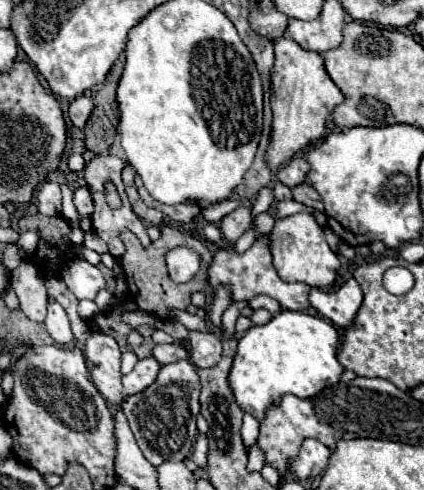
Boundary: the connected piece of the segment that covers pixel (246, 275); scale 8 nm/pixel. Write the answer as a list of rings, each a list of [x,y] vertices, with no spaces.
[[[259,237],[249,251],[245,251],[243,255],[235,253],[233,249],[219,249],[213,257],[213,263],[209,267],[209,283],[211,287],[217,285],[229,285],[231,287],[231,299],[233,301],[243,301],[243,299],[253,299],[257,295],[269,295],[273,299],[277,299],[281,303],[283,309],[289,311],[305,311],[309,307],[309,285],[305,283],[285,283],[281,281],[281,277],[277,275],[273,263],[271,263],[271,249],[269,249],[269,239],[267,237]]]

